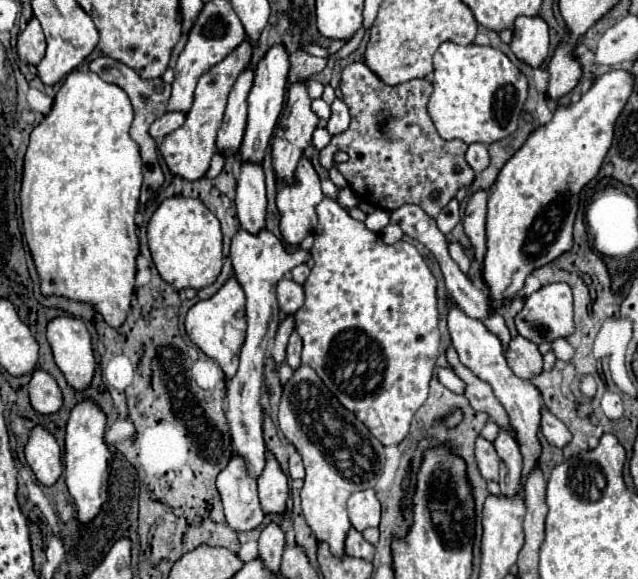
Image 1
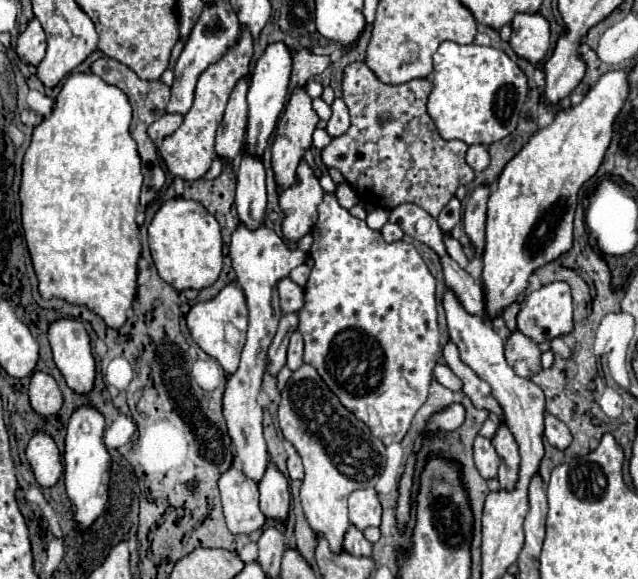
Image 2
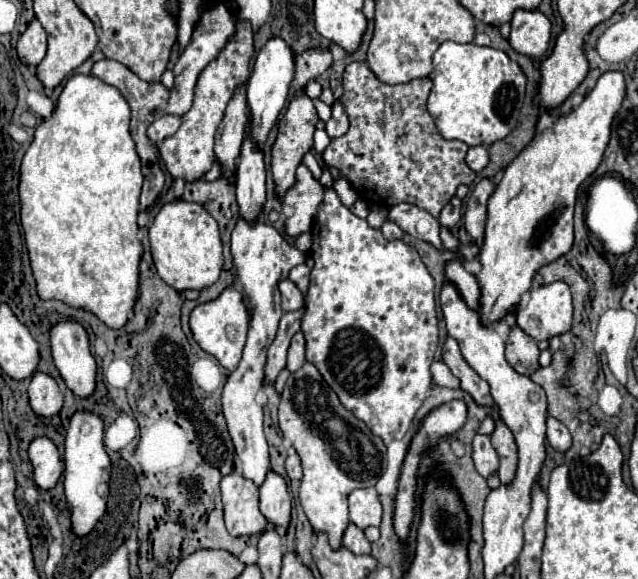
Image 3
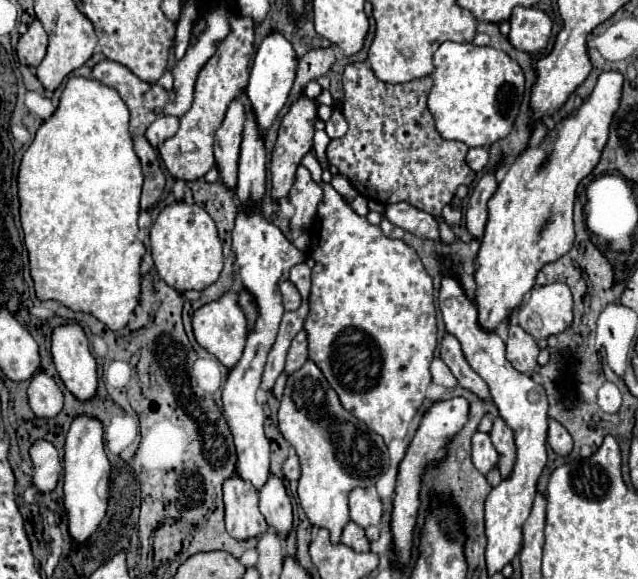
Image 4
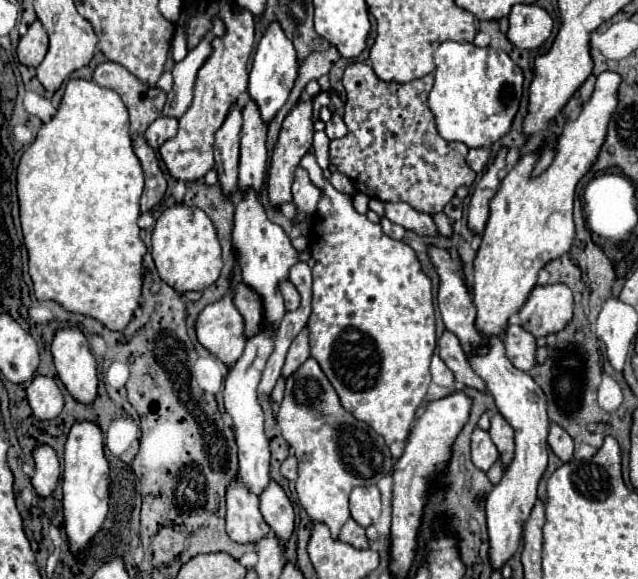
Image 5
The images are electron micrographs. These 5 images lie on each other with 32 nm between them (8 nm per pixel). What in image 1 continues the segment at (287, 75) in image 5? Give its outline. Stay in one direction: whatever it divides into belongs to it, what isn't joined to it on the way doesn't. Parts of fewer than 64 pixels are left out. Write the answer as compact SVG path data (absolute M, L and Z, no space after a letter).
M272 46L266 56L258 62L256 70L254 70L256 78L254 78L254 86L250 90L248 96L248 122L246 122L246 130L244 130L244 140L238 148L238 156L242 162L252 162L252 164L262 164L270 136L276 128L278 116L282 112L282 104L284 104L284 94L286 94L286 76L288 76L288 54L284 50L284 46Z

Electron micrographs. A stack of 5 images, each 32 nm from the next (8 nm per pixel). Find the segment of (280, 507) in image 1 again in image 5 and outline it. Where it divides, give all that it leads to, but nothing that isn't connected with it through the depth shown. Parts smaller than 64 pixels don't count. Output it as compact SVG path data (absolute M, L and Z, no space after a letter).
M270 480L270 484L260 494L260 512L274 534L286 542L294 530L294 510L286 492L276 480Z

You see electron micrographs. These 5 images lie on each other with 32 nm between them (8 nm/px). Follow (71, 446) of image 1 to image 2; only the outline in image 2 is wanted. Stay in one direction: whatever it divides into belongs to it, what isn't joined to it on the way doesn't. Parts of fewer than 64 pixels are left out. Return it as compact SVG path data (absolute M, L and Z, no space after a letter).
M84 404L72 412L66 432L64 478L66 478L66 494L74 510L74 520L80 530L92 526L92 522L104 512L104 504L108 500L110 454L104 446L102 434L104 434L104 416L94 406Z

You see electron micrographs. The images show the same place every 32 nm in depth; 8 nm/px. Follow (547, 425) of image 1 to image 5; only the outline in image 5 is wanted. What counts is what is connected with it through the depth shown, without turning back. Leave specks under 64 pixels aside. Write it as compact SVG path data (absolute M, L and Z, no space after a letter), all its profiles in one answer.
M550 422L550 434L548 434L548 444L550 448L554 450L554 454L558 458L562 458L564 462L568 462L572 458L572 452L574 452L574 442L570 438L570 434L558 426L556 422Z

